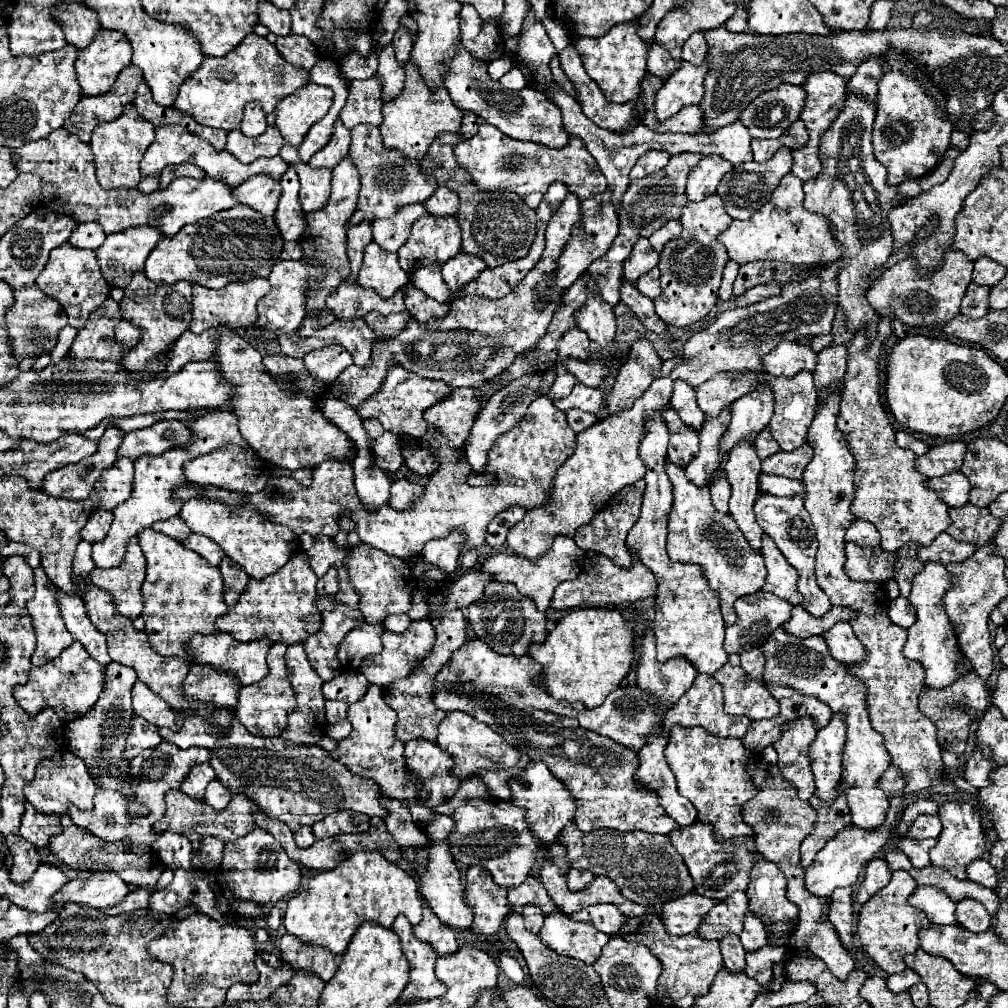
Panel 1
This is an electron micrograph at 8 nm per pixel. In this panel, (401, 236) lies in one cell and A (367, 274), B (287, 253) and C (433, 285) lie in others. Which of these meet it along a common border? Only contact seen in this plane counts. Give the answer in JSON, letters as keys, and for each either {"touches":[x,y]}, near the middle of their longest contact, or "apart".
{"A":{"touches":[383,248]},"B":"apart","C":"apart"}

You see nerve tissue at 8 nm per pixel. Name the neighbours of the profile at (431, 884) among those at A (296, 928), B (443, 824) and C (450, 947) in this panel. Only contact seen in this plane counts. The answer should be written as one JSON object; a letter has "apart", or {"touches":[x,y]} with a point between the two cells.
{"A":{"touches":[419,889]},"B":{"touches":[437,840]},"C":{"touches":[439,918]}}

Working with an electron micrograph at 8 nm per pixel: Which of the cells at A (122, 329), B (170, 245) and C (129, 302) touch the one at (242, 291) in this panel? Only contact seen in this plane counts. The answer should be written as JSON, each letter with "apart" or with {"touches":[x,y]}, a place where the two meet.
{"A":"apart","B":{"touches":[228,283]},"C":{"touches":[191,306]}}

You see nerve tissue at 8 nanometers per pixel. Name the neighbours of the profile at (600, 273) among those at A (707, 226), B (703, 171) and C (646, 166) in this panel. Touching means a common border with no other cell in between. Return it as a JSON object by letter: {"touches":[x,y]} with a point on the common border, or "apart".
{"A":{"touches":[682,209]},"B":{"touches":[687,177]},"C":{"touches":[654,171]}}

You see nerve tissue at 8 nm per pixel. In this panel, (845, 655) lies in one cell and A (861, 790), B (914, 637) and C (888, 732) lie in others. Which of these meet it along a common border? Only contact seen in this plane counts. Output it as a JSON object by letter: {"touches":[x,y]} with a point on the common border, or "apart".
{"A":{"touches":[828,650]},"B":"apart","C":{"touches":[859,641]}}

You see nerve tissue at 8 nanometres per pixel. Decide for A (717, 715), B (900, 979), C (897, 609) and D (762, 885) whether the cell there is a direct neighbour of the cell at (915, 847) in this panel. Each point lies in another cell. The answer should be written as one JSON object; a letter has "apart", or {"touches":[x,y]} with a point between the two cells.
{"A":"apart","B":"apart","C":"apart","D":"apart"}

